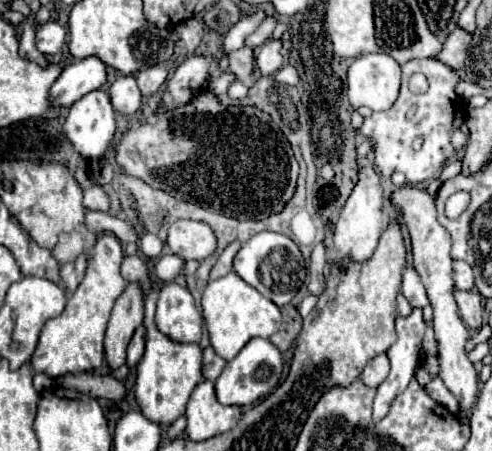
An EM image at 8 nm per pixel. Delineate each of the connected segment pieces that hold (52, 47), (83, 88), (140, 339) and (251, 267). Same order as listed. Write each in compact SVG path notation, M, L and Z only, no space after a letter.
M49 20L37 28L37 48L43 54L53 56L63 48L63 44L65 44L65 30L61 24Z
M83 58L63 68L61 76L49 90L49 102L55 108L69 108L81 96L91 90L97 90L107 80L107 66L95 58Z
M139 326L129 342L129 348L127 348L127 366L135 366L145 354L145 328Z
M259 232L251 240L247 240L233 260L233 272L241 276L247 284L257 288L263 296L273 300L277 306L285 306L297 294L297 268L301 266L303 256L297 244L277 232Z

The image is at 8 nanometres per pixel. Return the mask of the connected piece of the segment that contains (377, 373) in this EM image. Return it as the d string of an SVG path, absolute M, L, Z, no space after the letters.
M385 354L375 356L371 362L367 362L367 366L361 372L361 380L365 386L369 388L377 388L389 374L389 360Z

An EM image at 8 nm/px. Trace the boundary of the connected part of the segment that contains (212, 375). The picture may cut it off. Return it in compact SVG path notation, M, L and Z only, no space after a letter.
M211 346L203 350L203 376L205 376L207 380L215 382L215 380L219 378L221 370L225 368L225 364L227 364L227 362L225 362Z

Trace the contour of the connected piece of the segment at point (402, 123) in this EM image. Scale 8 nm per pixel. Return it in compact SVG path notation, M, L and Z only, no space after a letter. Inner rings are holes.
M435 58L411 60L403 64L403 82L397 102L385 112L373 112L369 118L365 118L359 130L363 136L375 140L375 166L383 176L403 172L407 184L421 184L425 180L439 178L443 164L455 156L455 148L451 146L449 138L465 120L465 102L453 90L457 80L457 74ZM415 72L427 76L429 90L425 94L413 94L407 86L409 76Z

